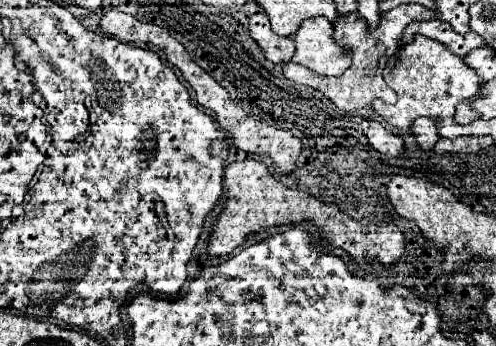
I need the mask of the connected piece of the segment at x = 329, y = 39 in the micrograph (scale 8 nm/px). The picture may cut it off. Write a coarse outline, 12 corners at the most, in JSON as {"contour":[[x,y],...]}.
{"contour":[[323,16],[295,34],[297,62],[321,76],[341,76],[351,52],[333,40]]}

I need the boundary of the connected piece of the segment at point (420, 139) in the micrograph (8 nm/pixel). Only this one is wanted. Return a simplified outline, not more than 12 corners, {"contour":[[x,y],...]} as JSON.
{"contour":[[419,118],[411,126],[417,144],[429,152],[441,138],[433,118]]}

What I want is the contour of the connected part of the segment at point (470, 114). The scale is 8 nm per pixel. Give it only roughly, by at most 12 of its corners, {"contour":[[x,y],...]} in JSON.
{"contour":[[471,100],[459,104],[459,124],[469,124],[479,118],[471,108]]}

